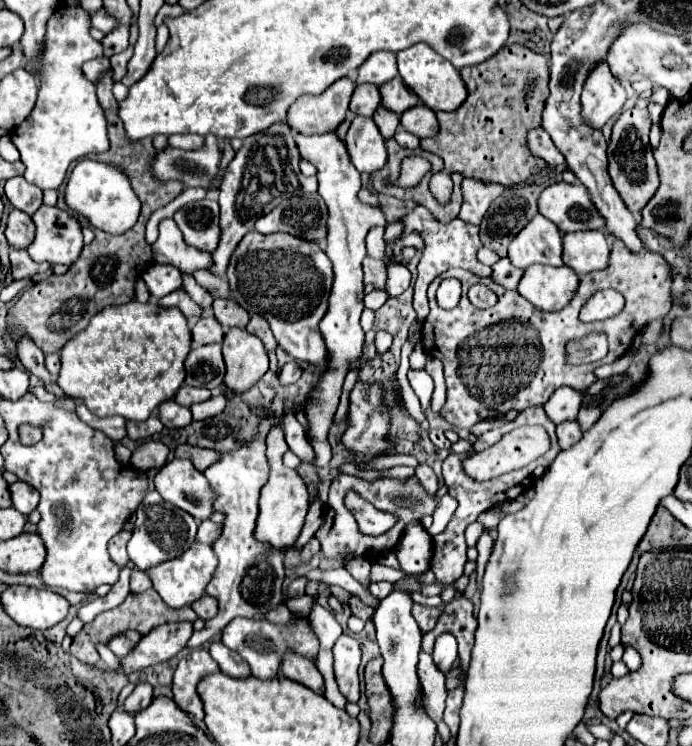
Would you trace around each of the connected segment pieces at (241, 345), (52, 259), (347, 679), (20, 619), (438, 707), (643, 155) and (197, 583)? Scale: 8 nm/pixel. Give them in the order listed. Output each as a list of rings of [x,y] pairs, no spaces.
[[[230,328],[222,344],[226,376],[224,384],[234,394],[250,390],[268,370],[268,354],[260,338],[242,328]]]
[[[40,206],[32,216],[36,240],[28,254],[36,262],[72,266],[82,252],[82,232],[74,216],[56,206]]]
[[[340,636],[332,648],[334,654],[334,676],[338,682],[338,690],[346,696],[348,702],[358,702],[360,698],[360,682],[358,682],[358,666],[360,666],[360,644],[352,636]]]
[[[8,586],[2,592],[2,604],[8,616],[20,626],[46,630],[62,622],[68,614],[68,600],[46,588]]]
[[[420,652],[420,662],[416,666],[418,678],[424,690],[424,708],[426,714],[440,726],[442,724],[442,712],[446,702],[446,686],[444,686],[444,674],[436,668],[430,654]]]
[[[628,108],[618,116],[618,120],[612,128],[610,144],[608,144],[610,178],[614,182],[614,188],[618,190],[618,194],[622,196],[624,204],[628,206],[628,210],[632,214],[638,214],[648,204],[648,200],[654,196],[654,192],[658,190],[658,184],[660,184],[658,168],[656,168],[652,148],[648,142],[650,126],[652,126],[652,122],[650,122],[648,110]]]
[[[196,542],[192,544],[192,548],[188,548],[188,552],[184,552],[184,556],[178,556],[168,564],[160,564],[160,568],[152,568],[152,572],[148,574],[154,582],[156,592],[170,608],[184,608],[204,594],[204,588],[208,586],[208,580],[212,578],[214,570],[216,570],[216,556],[212,552],[212,546]]]

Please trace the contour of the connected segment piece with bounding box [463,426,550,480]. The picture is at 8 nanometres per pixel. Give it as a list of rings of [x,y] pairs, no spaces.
[[[524,426],[524,428],[516,428],[508,434],[504,434],[504,438],[500,442],[496,442],[494,446],[490,446],[488,450],[464,459],[463,467],[468,472],[468,476],[472,476],[474,480],[488,480],[492,476],[500,476],[500,474],[524,468],[526,464],[530,464],[532,460],[542,456],[548,448],[550,448],[550,438],[544,432],[544,428]]]

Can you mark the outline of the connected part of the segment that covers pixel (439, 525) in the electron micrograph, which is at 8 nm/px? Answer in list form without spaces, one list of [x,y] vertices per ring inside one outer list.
[[[446,494],[443,497],[437,498],[437,508],[433,514],[433,523],[427,532],[431,536],[435,536],[443,532],[451,520],[455,509],[458,506],[457,501]]]

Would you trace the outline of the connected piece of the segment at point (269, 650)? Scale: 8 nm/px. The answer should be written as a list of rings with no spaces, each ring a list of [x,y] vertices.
[[[236,618],[232,620],[224,632],[222,632],[222,642],[224,646],[228,646],[230,650],[238,652],[252,668],[252,674],[256,678],[274,678],[280,672],[280,664],[282,664],[282,656],[292,650],[308,660],[314,660],[318,650],[320,650],[320,642],[312,630],[312,624],[308,618],[292,618],[288,624],[272,624],[266,620],[250,620],[250,618]]]

